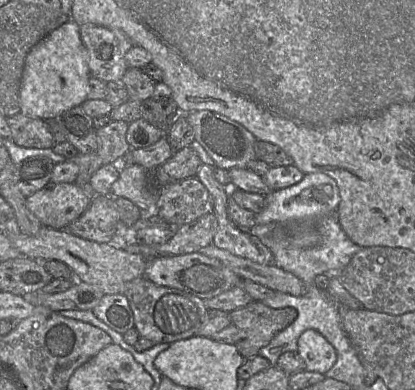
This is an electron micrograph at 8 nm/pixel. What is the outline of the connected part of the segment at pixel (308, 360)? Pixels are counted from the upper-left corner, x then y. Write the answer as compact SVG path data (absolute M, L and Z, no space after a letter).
M305 330L300 335L297 345L297 352L308 371L325 374L337 361L335 348L317 330Z

